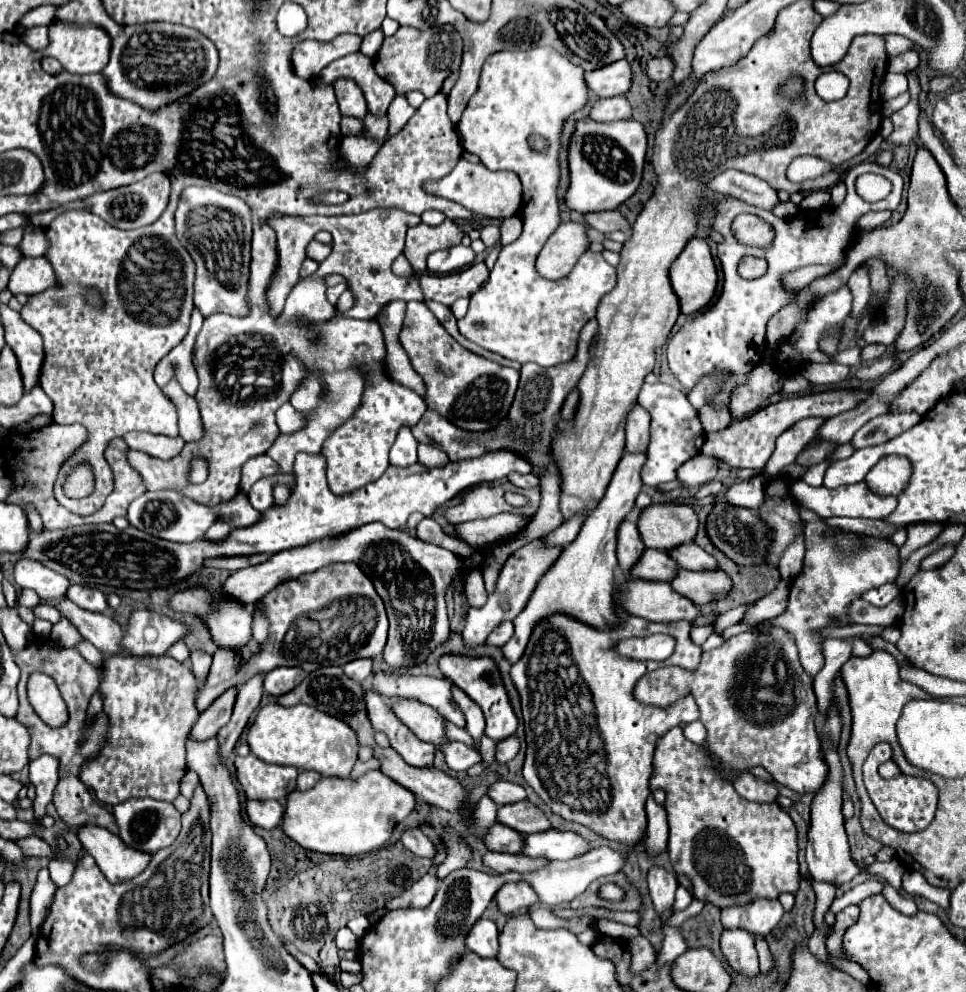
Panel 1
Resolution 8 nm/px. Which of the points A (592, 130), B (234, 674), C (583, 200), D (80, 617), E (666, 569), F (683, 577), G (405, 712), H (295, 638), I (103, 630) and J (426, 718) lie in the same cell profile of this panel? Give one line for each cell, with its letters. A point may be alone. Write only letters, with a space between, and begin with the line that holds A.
A C
B H
D I
E
F
G J

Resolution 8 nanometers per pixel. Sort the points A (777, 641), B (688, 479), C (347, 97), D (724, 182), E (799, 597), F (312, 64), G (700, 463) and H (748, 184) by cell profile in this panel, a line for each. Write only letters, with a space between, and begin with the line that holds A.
A
B G
C
D H
E
F

